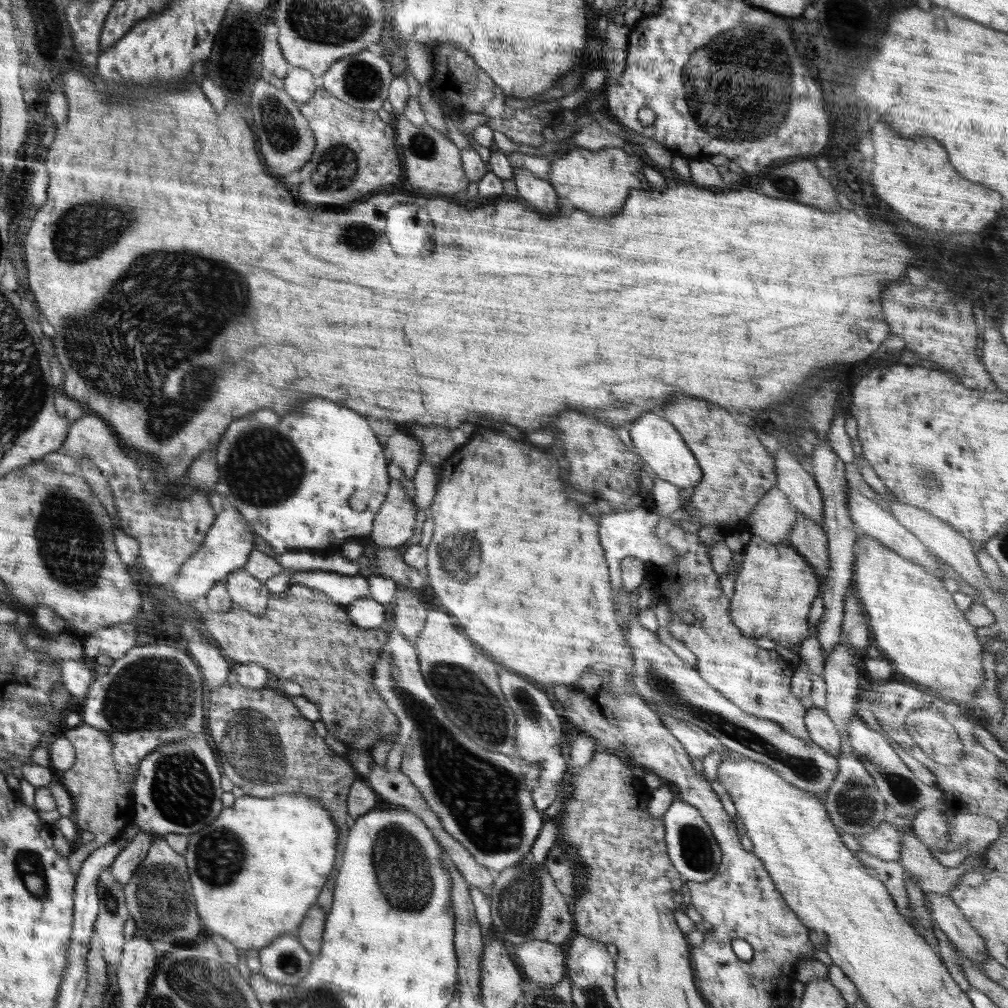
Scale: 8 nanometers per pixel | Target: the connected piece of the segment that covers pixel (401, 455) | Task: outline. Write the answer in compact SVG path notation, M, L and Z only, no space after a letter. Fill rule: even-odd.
M398 429L388 438L384 449L388 461L399 466L403 470L403 474L413 479L423 456L419 442L414 437L401 433Z

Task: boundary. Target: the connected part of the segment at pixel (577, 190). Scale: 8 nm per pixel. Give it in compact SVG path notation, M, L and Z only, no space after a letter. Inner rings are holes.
M606 147L600 150L574 148L560 158L550 162L549 180L557 194L566 198L580 210L586 210L594 216L612 216L622 210L632 188L646 188L648 182L642 174L642 167L648 160L638 154L629 154L618 147Z

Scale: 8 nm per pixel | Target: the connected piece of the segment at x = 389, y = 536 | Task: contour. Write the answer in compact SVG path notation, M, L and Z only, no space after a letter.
M389 479L389 489L376 513L369 540L377 546L401 547L414 534L417 514L400 480Z

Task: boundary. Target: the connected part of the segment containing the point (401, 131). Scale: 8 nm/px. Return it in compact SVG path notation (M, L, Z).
M402 116L398 117L395 134L397 144L402 145L402 154L404 154L406 172L403 180L406 184L428 188L428 192L436 190L442 192L442 195L467 190L469 180L462 168L461 151L449 138L438 134L427 123L420 127L414 126Z

